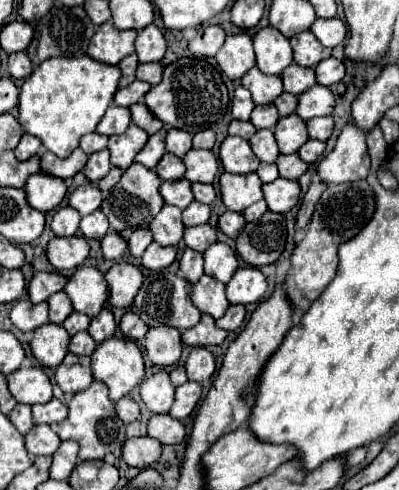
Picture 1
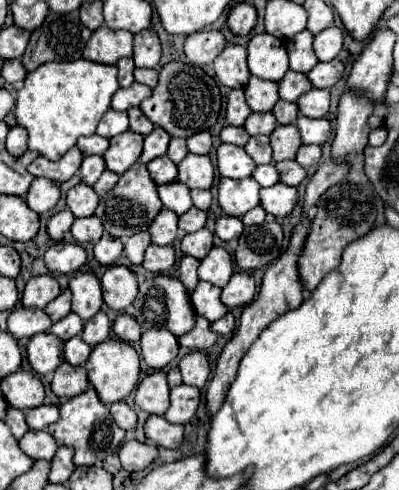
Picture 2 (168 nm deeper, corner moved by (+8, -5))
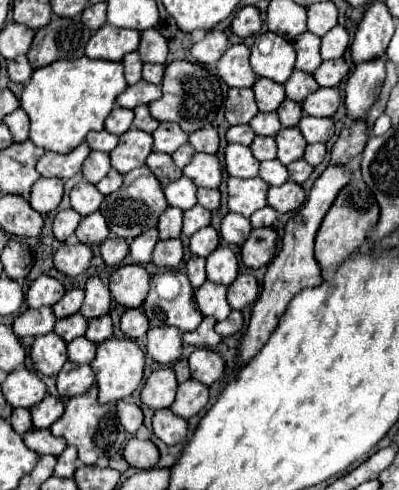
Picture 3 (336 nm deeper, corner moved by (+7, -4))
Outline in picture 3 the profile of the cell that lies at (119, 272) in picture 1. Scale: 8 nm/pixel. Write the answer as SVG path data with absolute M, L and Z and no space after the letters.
M137 264L117 268L109 278L113 300L125 308L139 308L149 290L149 272Z

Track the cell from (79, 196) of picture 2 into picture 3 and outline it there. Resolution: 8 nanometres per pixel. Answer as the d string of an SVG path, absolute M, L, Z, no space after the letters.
M79 182L73 190L71 190L71 208L77 210L81 216L89 216L95 210L99 210L103 196L99 194L99 190L89 184L89 182Z

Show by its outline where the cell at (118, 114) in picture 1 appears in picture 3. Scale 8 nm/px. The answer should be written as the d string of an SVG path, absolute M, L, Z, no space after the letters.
M115 106L105 120L105 130L115 136L121 136L123 132L127 132L131 128L131 122L133 122L133 110L125 110L125 108Z

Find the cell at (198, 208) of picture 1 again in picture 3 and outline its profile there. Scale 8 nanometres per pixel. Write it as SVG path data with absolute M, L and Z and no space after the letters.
M195 204L191 210L185 212L185 218L183 218L183 234L189 238L189 236L193 236L199 228L209 226L209 222L211 222L209 210L205 210L203 206Z

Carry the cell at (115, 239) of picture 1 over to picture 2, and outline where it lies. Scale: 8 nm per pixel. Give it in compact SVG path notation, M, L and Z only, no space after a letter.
M104 233L104 237L94 245L94 255L102 265L112 265L122 255L122 241Z

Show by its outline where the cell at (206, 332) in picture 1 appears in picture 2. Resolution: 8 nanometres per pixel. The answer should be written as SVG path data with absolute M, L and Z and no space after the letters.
M198 317L194 329L188 331L188 333L184 333L184 335L180 335L178 343L184 345L184 347L188 347L188 349L202 351L202 349L208 349L208 347L212 347L216 343L216 333L210 331L210 321L208 319Z

